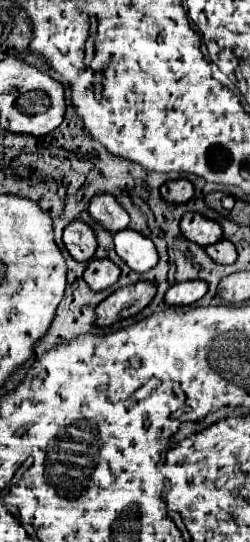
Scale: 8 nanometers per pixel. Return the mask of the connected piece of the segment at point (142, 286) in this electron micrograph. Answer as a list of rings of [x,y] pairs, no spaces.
[[[138,281],[134,285],[120,287],[96,307],[96,315],[98,315],[96,323],[100,327],[106,327],[120,319],[132,317],[138,311],[142,311],[152,301],[154,295],[156,295],[156,287],[150,281]]]

